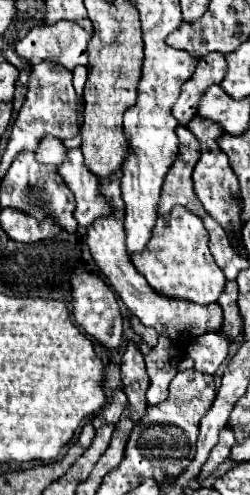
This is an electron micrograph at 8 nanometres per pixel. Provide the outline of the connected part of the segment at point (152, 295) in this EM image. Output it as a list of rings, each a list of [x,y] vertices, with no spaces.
[[[114,173],[108,179],[100,179],[100,189],[104,193],[104,197],[116,207],[116,213],[112,217],[104,217],[100,221],[94,221],[86,233],[88,233],[88,247],[90,253],[96,261],[96,265],[100,267],[100,271],[108,277],[110,285],[114,287],[114,291],[120,295],[120,299],[124,301],[124,305],[130,309],[130,313],[134,317],[138,317],[142,321],[142,325],[158,329],[158,335],[166,335],[172,341],[180,341],[180,339],[192,339],[192,337],[200,337],[204,333],[218,333],[220,325],[222,325],[222,307],[218,303],[214,305],[194,305],[194,301],[174,301],[172,297],[160,297],[158,291],[154,291],[148,281],[138,275],[138,271],[134,269],[128,253],[126,253],[126,245],[124,245],[124,225],[122,225],[122,197],[120,197],[120,177],[122,173]]]

